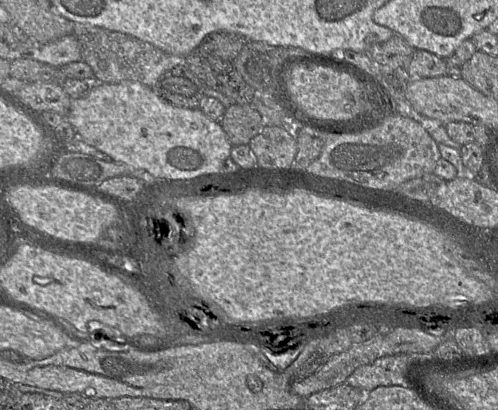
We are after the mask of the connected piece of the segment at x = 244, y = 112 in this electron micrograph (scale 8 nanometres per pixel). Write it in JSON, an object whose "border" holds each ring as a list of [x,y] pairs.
{"border":[[[232,104],[219,121],[232,146],[248,145],[263,128],[263,120],[251,104]]]}

